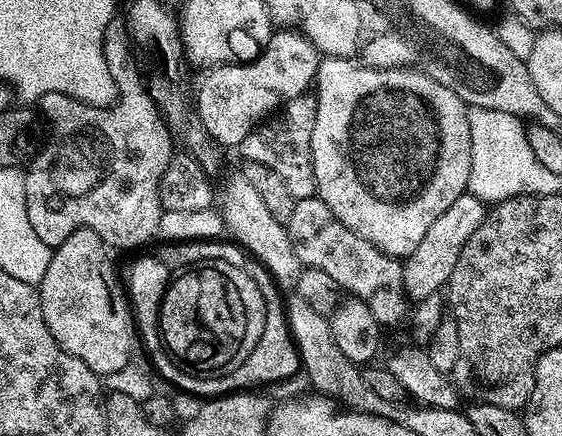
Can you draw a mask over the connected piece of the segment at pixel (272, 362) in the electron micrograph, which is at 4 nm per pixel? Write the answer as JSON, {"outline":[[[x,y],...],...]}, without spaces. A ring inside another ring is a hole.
{"outline":[[[259,263],[255,267],[258,275],[258,289],[264,295],[264,328],[262,329],[262,337],[258,337],[258,345],[254,345],[254,349],[250,349],[250,357],[246,357],[246,361],[242,361],[242,365],[238,365],[238,369],[234,369],[234,373],[229,376],[222,377],[201,377],[193,375],[191,371],[181,369],[174,362],[173,356],[169,355],[167,350],[161,355],[156,355],[156,359],[152,362],[155,374],[161,380],[164,379],[168,383],[173,383],[177,388],[177,392],[194,395],[199,397],[219,397],[229,390],[228,383],[233,383],[236,389],[256,389],[259,383],[280,383],[283,379],[288,379],[296,371],[299,372],[300,355],[297,353],[296,343],[292,339],[292,331],[288,328],[288,317],[286,314],[286,303],[280,294],[281,288],[269,271]]]}

